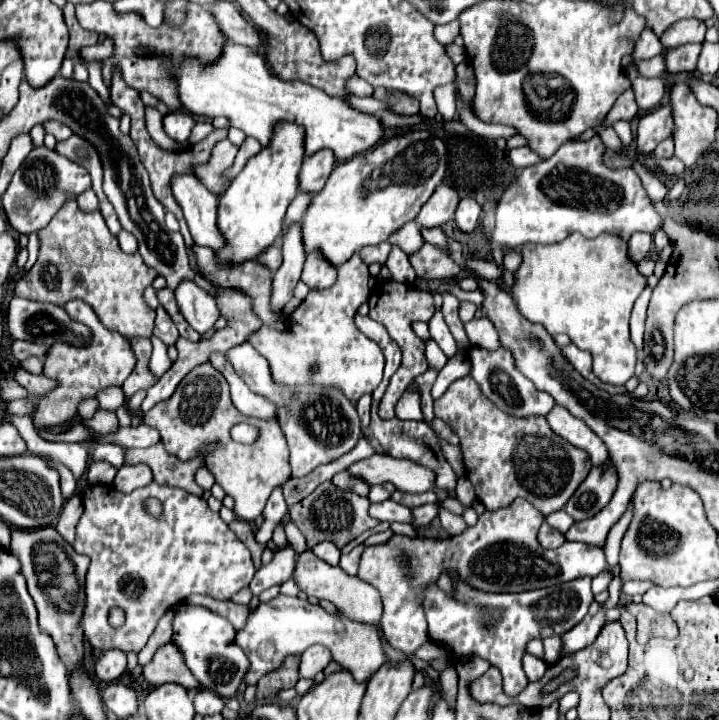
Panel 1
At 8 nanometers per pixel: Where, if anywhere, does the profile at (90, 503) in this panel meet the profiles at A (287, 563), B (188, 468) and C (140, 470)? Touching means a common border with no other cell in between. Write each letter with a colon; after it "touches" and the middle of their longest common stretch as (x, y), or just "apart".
A: touches (251, 577)
B: touches (178, 487)
C: touches (131, 491)

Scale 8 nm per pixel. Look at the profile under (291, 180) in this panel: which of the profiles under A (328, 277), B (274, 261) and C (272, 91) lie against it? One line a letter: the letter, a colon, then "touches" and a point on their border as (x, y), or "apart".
A: apart
B: touches (263, 251)
C: touches (294, 123)

